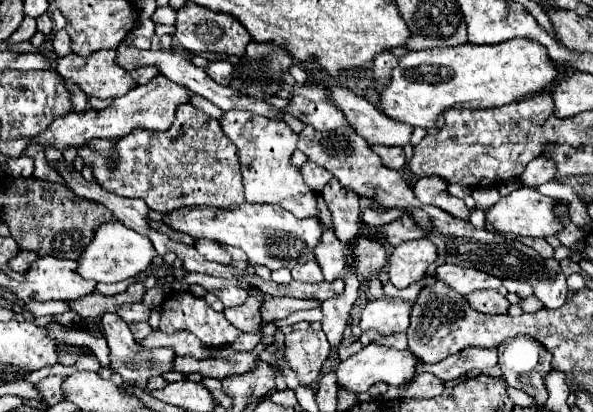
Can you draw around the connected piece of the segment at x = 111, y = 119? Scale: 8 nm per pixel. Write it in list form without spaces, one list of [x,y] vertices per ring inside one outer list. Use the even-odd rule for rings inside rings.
[[[158,73],[150,83],[146,85],[136,85],[132,87],[126,95],[114,99],[106,109],[102,111],[82,111],[82,113],[68,113],[64,117],[54,119],[54,123],[40,133],[38,137],[34,137],[32,143],[40,143],[40,145],[54,145],[56,149],[64,149],[64,147],[82,147],[88,141],[96,139],[96,137],[124,137],[128,133],[132,133],[134,129],[148,129],[148,131],[166,131],[170,129],[176,109],[182,103],[190,103],[190,91],[174,81],[170,81],[168,77],[164,77],[162,73]]]

